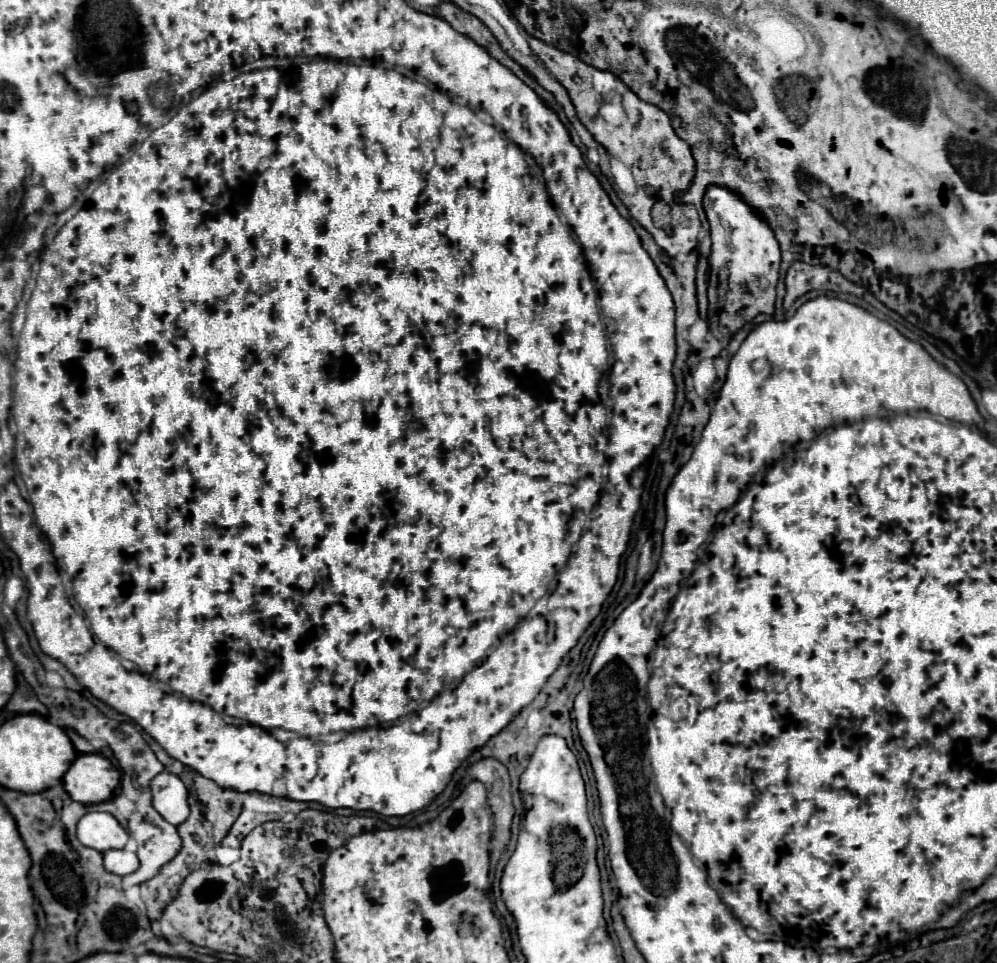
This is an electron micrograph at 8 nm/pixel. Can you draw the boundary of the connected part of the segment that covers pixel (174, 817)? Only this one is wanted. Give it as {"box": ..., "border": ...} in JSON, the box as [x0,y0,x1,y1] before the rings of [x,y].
{"box":[150,770,188,826],"border":[[[164,770],[152,780],[150,790],[154,798],[152,804],[164,820],[178,826],[188,818],[188,790],[178,776]]]}

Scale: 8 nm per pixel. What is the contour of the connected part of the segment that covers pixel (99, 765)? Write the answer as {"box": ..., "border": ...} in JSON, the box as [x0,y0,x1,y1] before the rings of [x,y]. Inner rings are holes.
{"box":[64,754,120,804],"border":[[[78,754],[64,774],[64,788],[80,804],[98,804],[112,798],[120,772],[102,754]]]}

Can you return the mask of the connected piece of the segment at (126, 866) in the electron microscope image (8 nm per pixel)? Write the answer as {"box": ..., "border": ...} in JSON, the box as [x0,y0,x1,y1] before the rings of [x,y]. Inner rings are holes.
{"box":[104,850,140,876],"border":[[[106,850],[104,852],[104,868],[112,874],[126,876],[136,872],[140,866],[140,860],[134,852],[128,850]]]}

